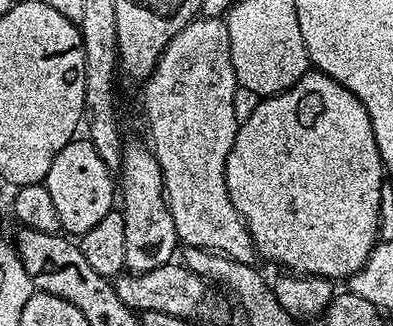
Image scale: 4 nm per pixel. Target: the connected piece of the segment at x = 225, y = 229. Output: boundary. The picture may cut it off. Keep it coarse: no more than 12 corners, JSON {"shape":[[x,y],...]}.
{"shape":[[190,21],[142,88],[177,241],[258,253],[230,202],[227,23]]}

